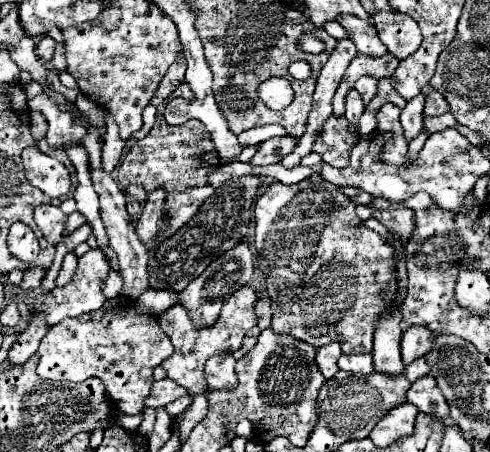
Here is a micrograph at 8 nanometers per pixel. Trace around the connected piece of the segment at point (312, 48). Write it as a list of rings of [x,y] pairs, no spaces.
[[[303,37],[299,41],[299,45],[303,47],[303,51],[308,53],[318,54],[324,50],[323,43],[319,39],[315,39],[315,37]]]

